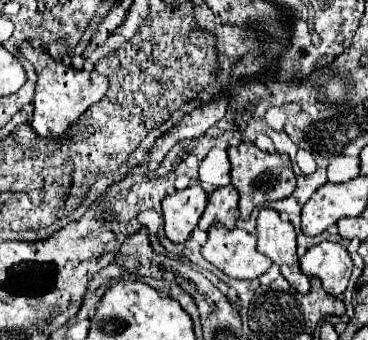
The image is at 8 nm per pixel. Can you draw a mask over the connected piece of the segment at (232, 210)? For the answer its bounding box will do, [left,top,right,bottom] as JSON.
[199,185,239,231]

